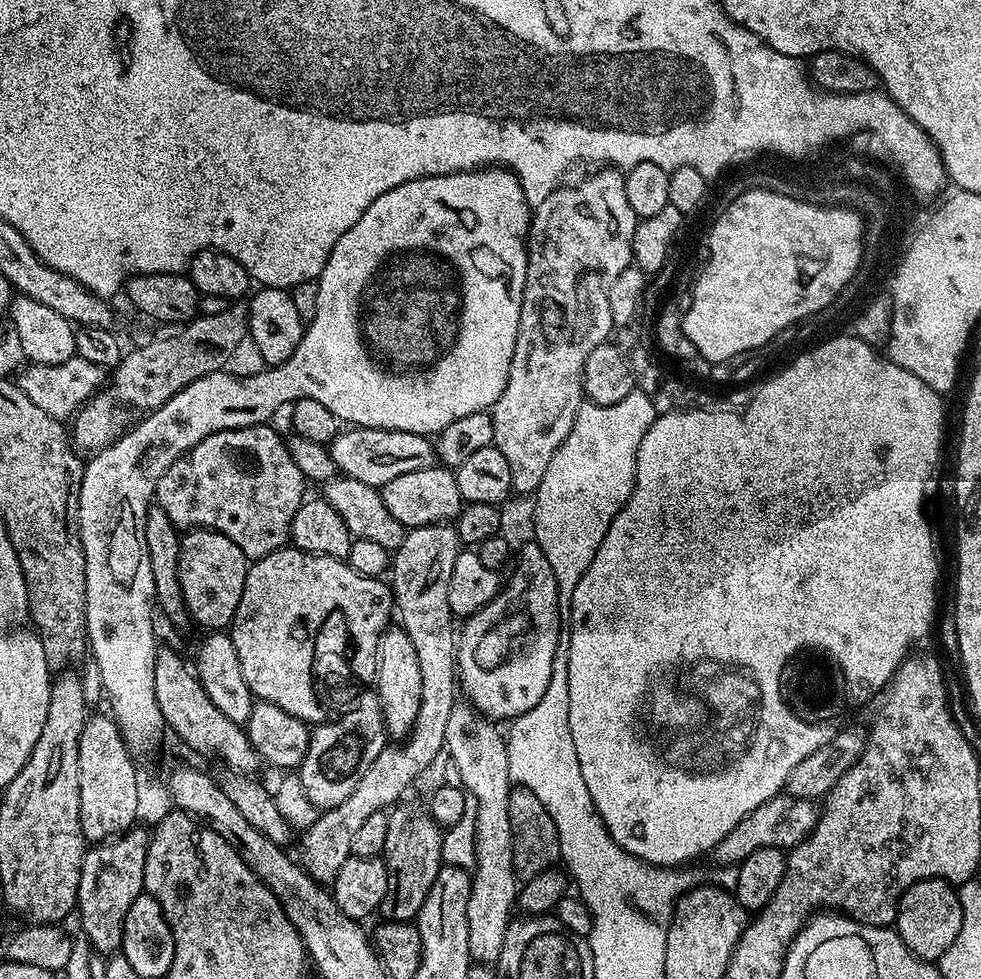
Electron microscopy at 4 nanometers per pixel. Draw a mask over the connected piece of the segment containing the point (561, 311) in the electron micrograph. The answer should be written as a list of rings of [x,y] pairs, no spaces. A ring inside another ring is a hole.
[[[611,166],[601,167],[593,172],[596,173],[589,180],[582,181],[581,184],[572,184],[569,188],[567,186],[555,188],[550,194],[550,198],[546,198],[541,204],[535,205],[530,216],[527,243],[528,265],[526,266],[526,282],[524,283],[518,338],[514,346],[514,358],[510,362],[510,374],[506,382],[506,390],[502,390],[502,394],[490,409],[494,422],[492,443],[498,450],[502,450],[506,463],[510,465],[510,482],[512,483],[512,491],[516,494],[519,494],[519,492],[535,493],[546,474],[546,466],[550,466],[550,458],[554,458],[554,450],[558,450],[558,446],[562,446],[566,434],[570,434],[570,426],[574,426],[574,418],[585,399],[584,363],[586,358],[590,358],[590,353],[598,346],[609,343],[611,336],[608,335],[614,332],[614,325],[610,318],[610,286],[614,286],[618,274],[622,274],[622,270],[626,270],[632,264],[632,239],[634,238],[638,217],[634,214],[634,210],[630,210],[630,202],[626,198],[624,172]]]

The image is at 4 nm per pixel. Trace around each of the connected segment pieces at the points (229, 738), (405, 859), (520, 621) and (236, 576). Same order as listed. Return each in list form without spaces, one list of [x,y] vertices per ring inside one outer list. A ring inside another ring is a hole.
[[[157,647],[156,661],[154,662],[154,698],[158,702],[158,710],[162,710],[162,718],[165,725],[173,732],[186,747],[192,752],[201,752],[204,756],[217,756],[224,763],[223,767],[228,770],[248,770],[258,764],[256,751],[248,741],[247,731],[241,725],[230,722],[214,702],[206,694],[202,682],[197,678],[195,671],[175,652],[172,648]]]
[[[401,802],[388,812],[386,826],[386,846],[382,859],[388,875],[386,898],[380,903],[379,915],[384,920],[415,921],[422,910],[422,902],[426,902],[426,894],[430,894],[430,886],[434,886],[434,878],[440,873],[445,863],[442,854],[442,829],[432,820],[427,807]]]
[[[534,543],[520,552],[520,561],[512,572],[512,581],[503,585],[502,591],[493,600],[481,608],[475,616],[463,621],[464,629],[458,632],[456,645],[456,666],[458,684],[477,712],[482,713],[493,722],[511,722],[517,716],[526,714],[526,710],[538,706],[542,702],[542,694],[546,694],[546,686],[550,686],[550,670],[554,662],[554,654],[558,650],[558,642],[562,639],[562,613],[558,606],[558,586],[554,578],[554,570],[550,570],[550,561],[546,554]]]
[[[209,528],[185,531],[180,538],[180,585],[189,617],[195,623],[197,620],[204,630],[227,629],[238,610],[238,602],[246,586],[246,574],[249,567],[248,557],[244,556],[242,550],[238,550],[238,546],[234,546],[234,542],[223,536],[221,532],[211,532]]]

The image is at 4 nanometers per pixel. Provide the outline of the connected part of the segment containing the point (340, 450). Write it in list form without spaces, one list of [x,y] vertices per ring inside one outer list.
[[[348,426],[337,432],[327,449],[330,458],[334,460],[337,473],[358,478],[358,482],[366,482],[366,486],[378,489],[393,478],[398,478],[398,474],[431,468],[438,460],[433,441],[429,437],[406,430]]]

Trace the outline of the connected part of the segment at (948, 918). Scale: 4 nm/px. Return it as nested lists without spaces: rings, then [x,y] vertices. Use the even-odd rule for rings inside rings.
[[[923,880],[910,886],[896,908],[894,930],[919,960],[939,961],[940,956],[950,950],[954,938],[958,938],[958,930],[962,930],[959,891],[946,880]]]

